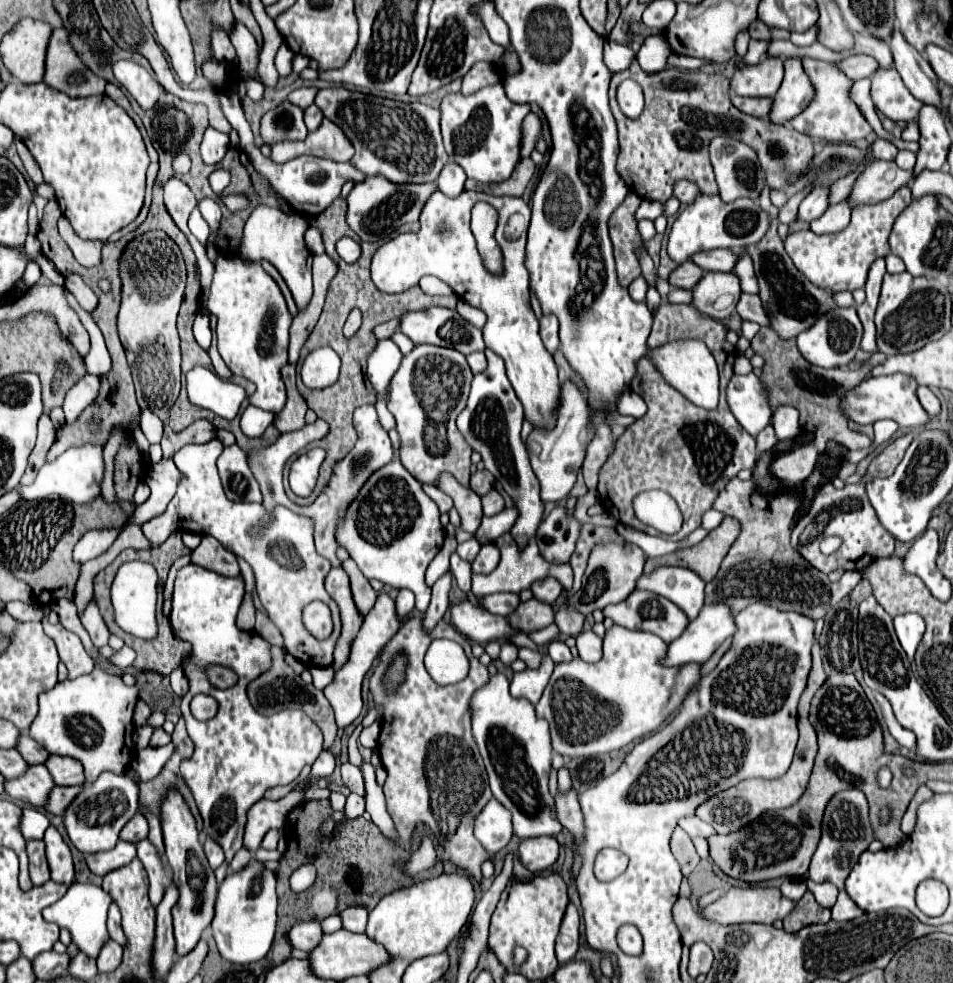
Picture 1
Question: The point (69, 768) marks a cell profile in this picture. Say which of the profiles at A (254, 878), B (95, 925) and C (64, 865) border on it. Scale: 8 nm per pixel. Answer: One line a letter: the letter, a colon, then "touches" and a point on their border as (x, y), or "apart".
A: apart
B: apart
C: apart

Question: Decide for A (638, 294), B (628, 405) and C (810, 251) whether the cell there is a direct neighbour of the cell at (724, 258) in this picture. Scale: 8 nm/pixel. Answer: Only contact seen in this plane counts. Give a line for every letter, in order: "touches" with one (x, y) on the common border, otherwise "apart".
A: apart
B: apart
C: apart

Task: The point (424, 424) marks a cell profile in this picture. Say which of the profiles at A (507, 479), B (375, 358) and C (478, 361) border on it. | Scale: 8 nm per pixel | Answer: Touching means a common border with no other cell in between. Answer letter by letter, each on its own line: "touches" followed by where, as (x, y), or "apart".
A: touches (458, 415)
B: touches (387, 394)
C: touches (468, 365)

